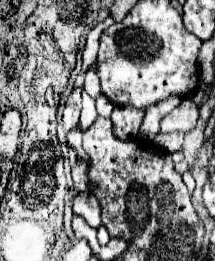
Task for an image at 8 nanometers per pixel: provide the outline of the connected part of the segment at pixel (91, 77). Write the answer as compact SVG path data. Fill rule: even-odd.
M96 64L92 68L88 68L86 72L86 80L84 80L84 90L92 96L92 98L98 98L102 96L102 90L100 90L100 80L98 80L98 70L96 70Z

